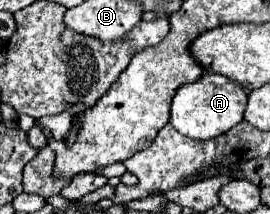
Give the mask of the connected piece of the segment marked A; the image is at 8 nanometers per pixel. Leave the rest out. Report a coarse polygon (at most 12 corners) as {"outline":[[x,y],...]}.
{"outline":[[207,72],[181,86],[171,124],[193,140],[243,120],[245,90]]}

